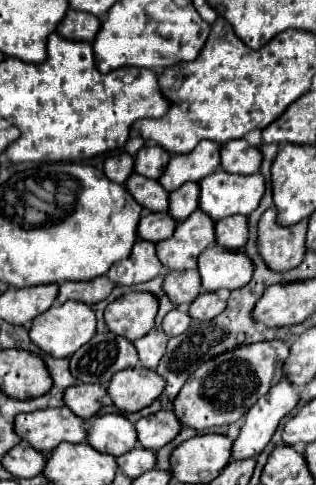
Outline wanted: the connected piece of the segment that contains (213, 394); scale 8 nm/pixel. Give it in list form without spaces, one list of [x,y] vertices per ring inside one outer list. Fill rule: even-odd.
[[[277,338],[219,354],[187,378],[185,386],[173,400],[173,412],[185,426],[195,430],[237,422],[263,394],[283,380],[283,362],[287,360],[287,354],[289,344]]]

